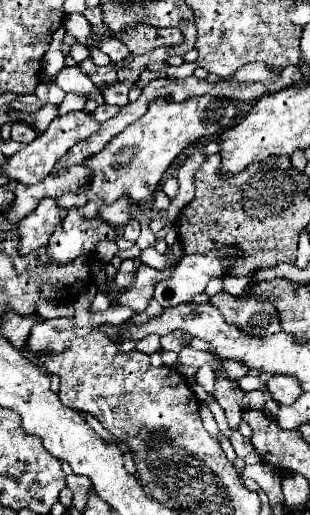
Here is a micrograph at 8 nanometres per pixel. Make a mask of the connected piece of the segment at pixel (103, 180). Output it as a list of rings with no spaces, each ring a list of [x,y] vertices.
[[[189,97],[181,103],[171,99],[159,99],[149,107],[149,111],[123,133],[115,135],[97,155],[89,157],[83,165],[91,167],[93,181],[89,189],[79,191],[89,197],[89,203],[81,207],[85,217],[97,217],[101,205],[115,203],[121,195],[129,195],[135,201],[145,201],[157,189],[163,173],[173,163],[173,159],[201,137],[213,137],[227,129],[239,115],[237,103],[223,97]]]

